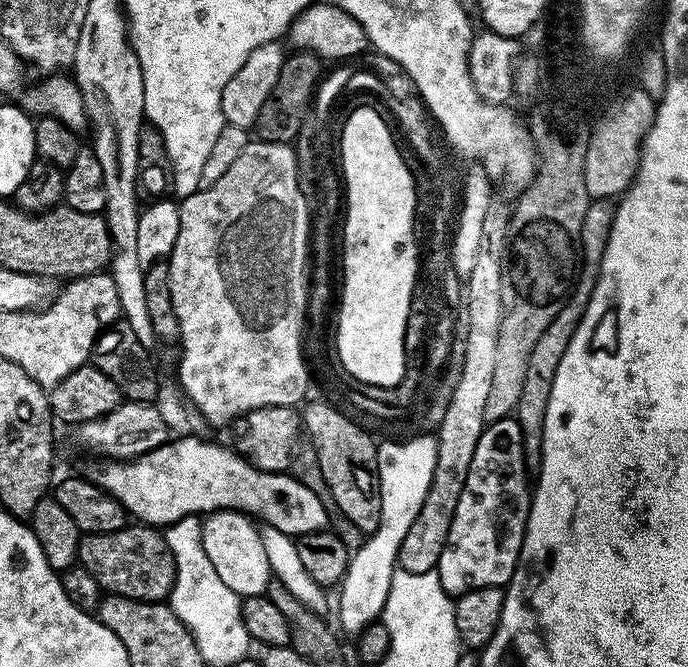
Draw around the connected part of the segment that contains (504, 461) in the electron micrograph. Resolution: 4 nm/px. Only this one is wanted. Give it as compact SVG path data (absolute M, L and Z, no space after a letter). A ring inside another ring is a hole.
M507 416L485 423L482 438L478 438L478 446L474 446L470 474L466 474L466 486L462 486L462 498L458 498L442 558L435 567L440 573L442 588L452 598L479 588L504 588L512 581L524 545L524 532L528 528L528 512L532 509L533 489L530 480L528 484L528 475L530 469L524 458L524 439L518 422Z

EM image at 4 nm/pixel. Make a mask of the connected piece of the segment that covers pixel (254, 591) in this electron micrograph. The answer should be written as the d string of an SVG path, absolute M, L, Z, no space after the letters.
M225 510L205 515L200 541L206 550L206 558L210 558L211 565L218 572L218 578L222 578L230 590L242 598L267 593L268 583L274 579L270 562L266 562L266 550L262 546L259 527L245 513Z

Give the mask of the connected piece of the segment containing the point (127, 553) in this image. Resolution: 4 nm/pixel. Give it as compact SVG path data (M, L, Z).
M143 522L129 523L117 532L81 535L78 564L94 574L94 582L105 593L147 604L167 601L176 581L176 560L164 540L164 532Z

